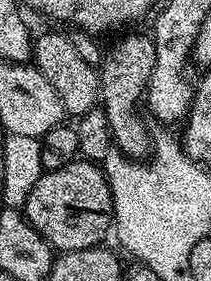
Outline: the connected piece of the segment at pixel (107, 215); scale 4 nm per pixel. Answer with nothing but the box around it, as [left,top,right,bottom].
[24,160,114,251]

